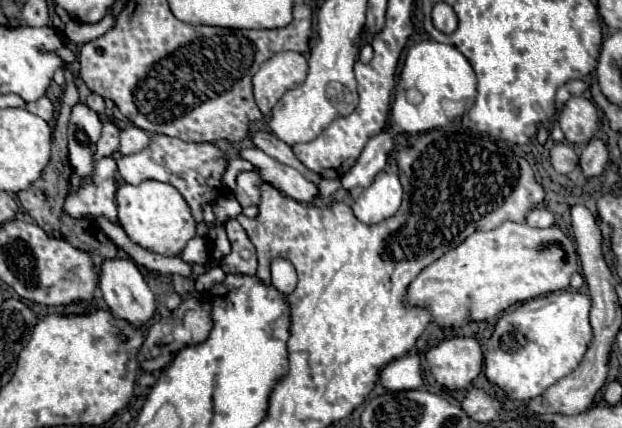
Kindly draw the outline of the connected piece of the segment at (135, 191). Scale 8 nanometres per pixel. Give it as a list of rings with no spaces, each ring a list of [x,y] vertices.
[[[143,181],[139,185],[123,183],[115,193],[115,203],[121,227],[129,239],[143,249],[165,257],[177,257],[185,249],[187,241],[195,237],[195,221],[191,209],[173,185],[161,181]]]

